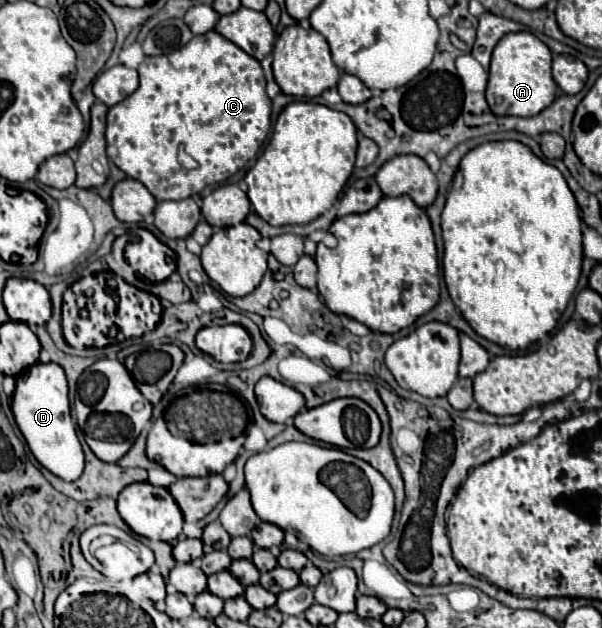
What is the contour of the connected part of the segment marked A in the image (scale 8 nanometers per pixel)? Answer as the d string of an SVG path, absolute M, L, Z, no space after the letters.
M532 32L506 34L492 52L486 100L496 116L536 116L556 98L558 84L552 78L552 52Z

